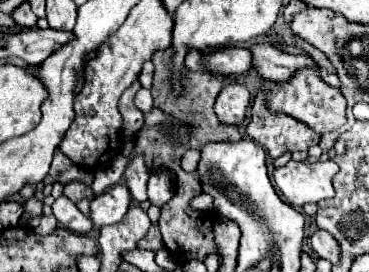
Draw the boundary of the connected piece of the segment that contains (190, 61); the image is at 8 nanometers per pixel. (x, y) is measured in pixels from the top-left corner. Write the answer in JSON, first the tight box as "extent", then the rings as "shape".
{"extent":[185,50,207,71],"shape":[[[191,50],[187,54],[187,57],[185,57],[185,67],[187,67],[187,70],[189,71],[207,71],[203,63],[201,62],[203,61],[203,59],[203,54],[200,54],[200,52],[198,51]]]}

